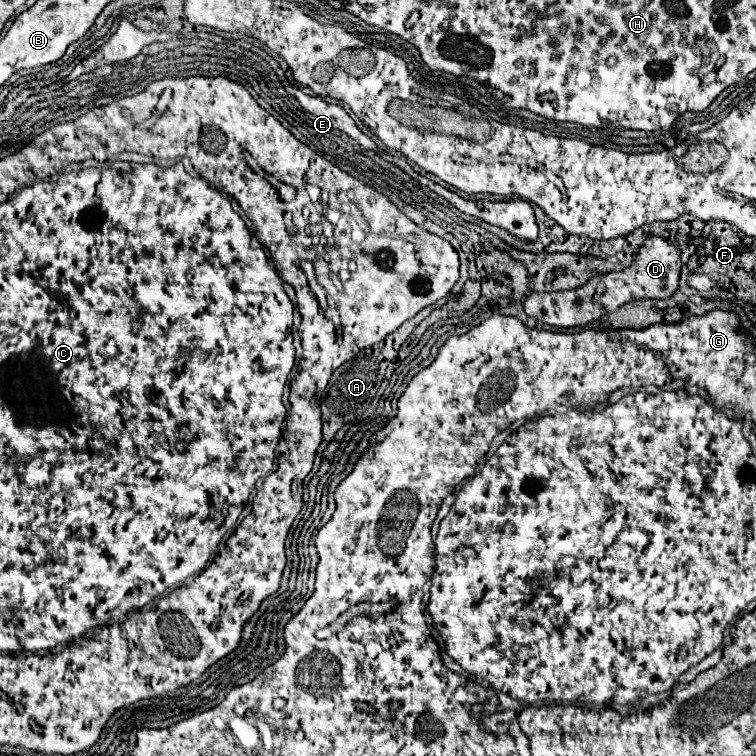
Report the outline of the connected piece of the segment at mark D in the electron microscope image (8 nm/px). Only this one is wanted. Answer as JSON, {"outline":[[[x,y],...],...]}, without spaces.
{"outline":[[[647,235],[645,243],[639,247],[633,263],[627,269],[591,277],[583,287],[559,291],[559,293],[531,293],[527,295],[523,309],[529,317],[537,321],[545,321],[553,327],[583,327],[591,321],[601,319],[603,315],[619,309],[621,305],[629,303],[631,299],[667,299],[679,287],[679,273],[681,273],[681,257],[679,247],[669,243],[661,235]]]}

